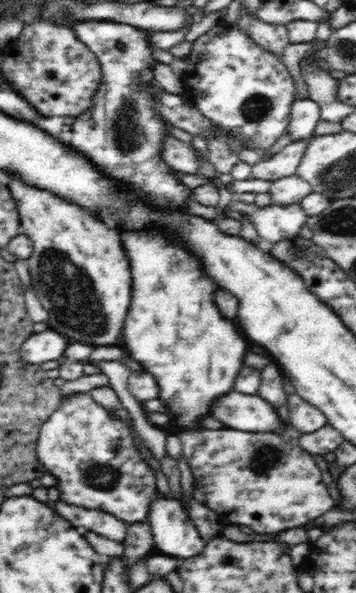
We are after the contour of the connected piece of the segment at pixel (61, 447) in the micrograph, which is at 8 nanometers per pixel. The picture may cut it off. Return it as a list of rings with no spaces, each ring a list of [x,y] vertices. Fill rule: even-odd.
[[[89,392],[66,395],[60,406],[48,415],[40,426],[36,441],[36,457],[48,473],[57,479],[61,501],[85,509],[99,509],[123,520],[127,525],[145,522],[150,503],[159,494],[155,485],[153,468],[135,447],[135,441],[127,424],[112,415]]]

